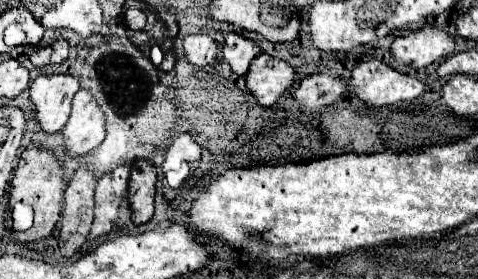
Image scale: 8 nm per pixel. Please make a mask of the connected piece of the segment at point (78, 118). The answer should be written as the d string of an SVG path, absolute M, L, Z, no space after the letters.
M80 89L72 101L72 113L62 133L66 139L66 149L70 155L84 155L96 149L106 135L106 117L98 105L98 101L88 93L88 89Z

